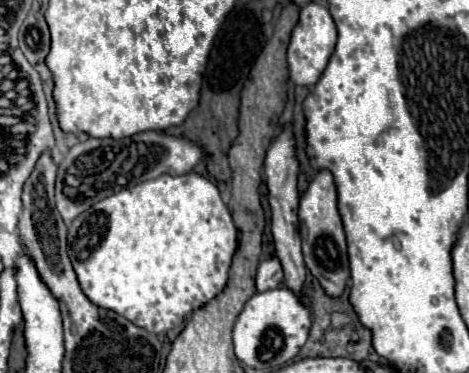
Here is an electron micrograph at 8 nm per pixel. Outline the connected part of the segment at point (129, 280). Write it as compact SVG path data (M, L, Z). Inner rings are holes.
M186 173L186 175L162 175L154 181L144 181L144 183L138 183L134 185L132 189L124 189L120 193L114 193L102 201L98 201L96 205L92 205L86 213L78 215L72 225L68 227L68 255L70 255L70 261L74 265L74 271L78 275L78 283L84 291L84 295L98 307L102 309L110 309L126 319L130 319L134 325L150 331L150 333L164 333L176 325L180 325L184 321L186 315L190 315L194 309L202 307L202 303L208 303L214 295L218 295L218 291L222 291L222 287L226 285L228 281L228 269L230 269L230 261L232 261L232 255L236 251L236 227L234 227L234 221L228 213L228 207L222 203L220 199L220 193L216 189L214 183L210 183L208 179L200 177L198 173Z

